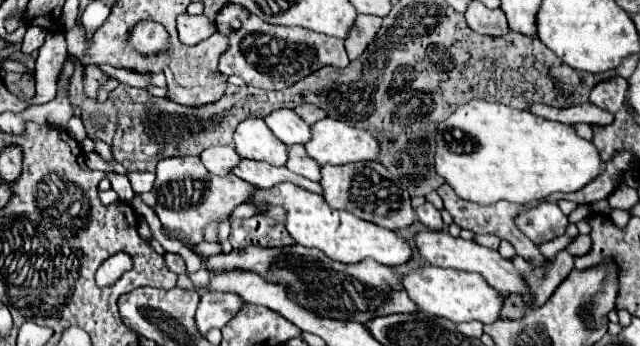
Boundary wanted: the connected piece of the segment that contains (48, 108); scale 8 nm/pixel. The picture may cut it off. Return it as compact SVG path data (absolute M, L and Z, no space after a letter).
M65 59L61 71L59 71L59 83L57 83L57 97L51 103L39 105L35 109L27 109L25 117L27 121L37 121L37 123L47 123L51 127L65 129L67 121L73 117L73 107L69 103L69 77L73 75L75 65L71 59Z

